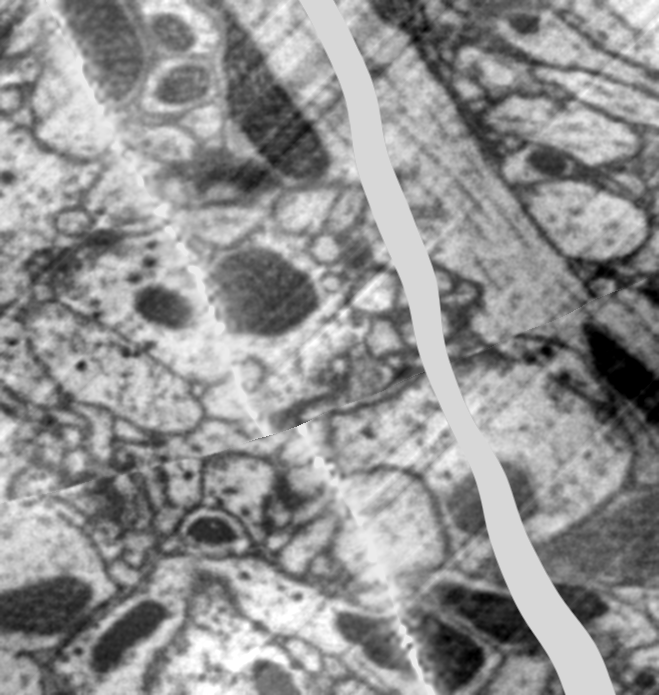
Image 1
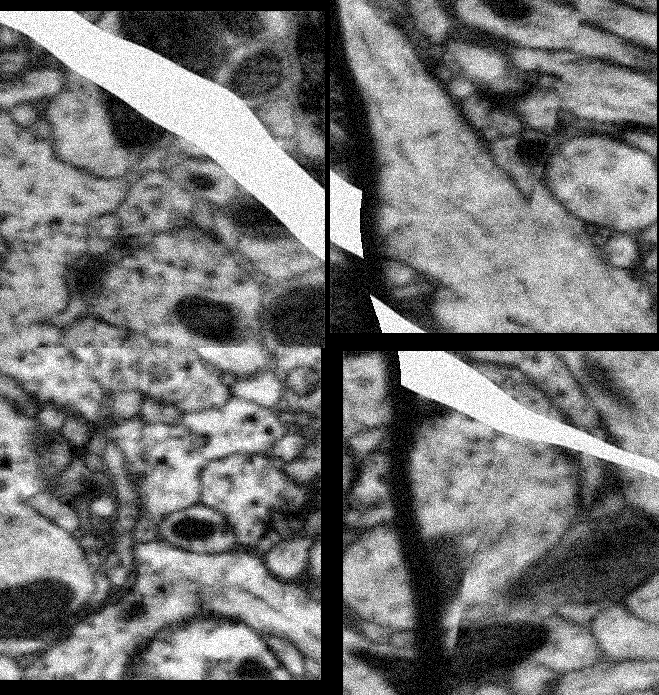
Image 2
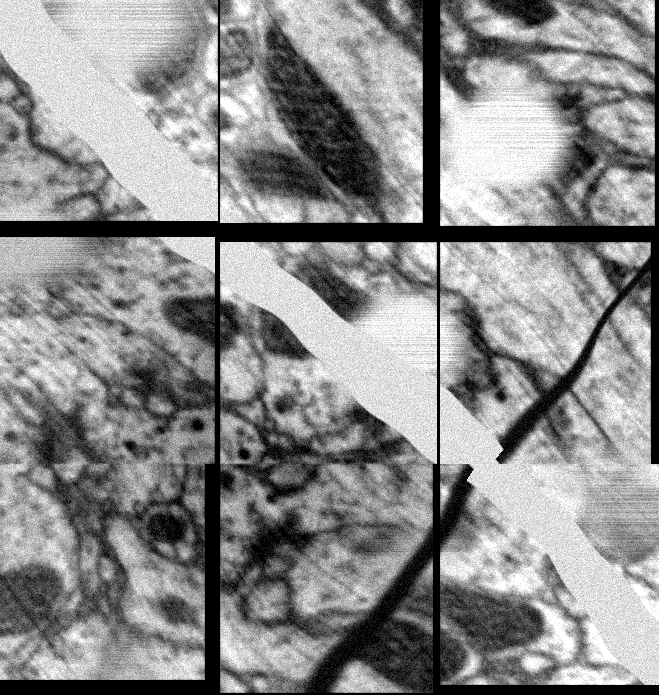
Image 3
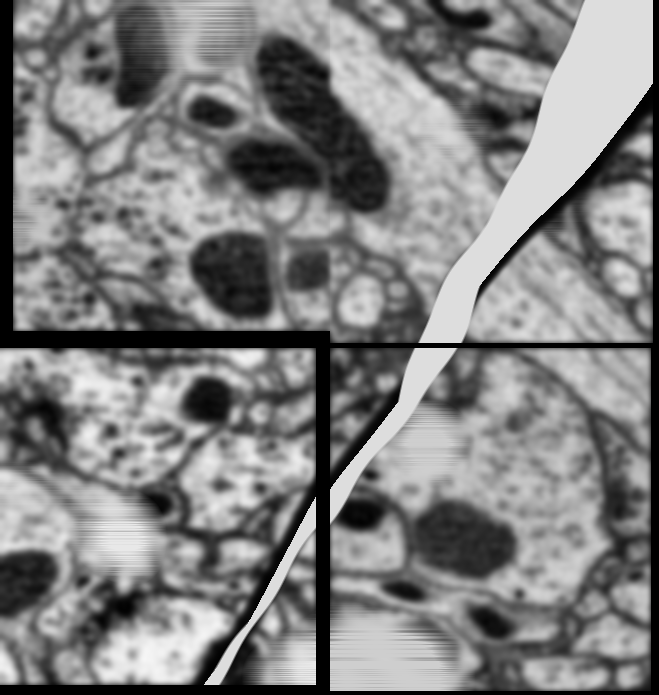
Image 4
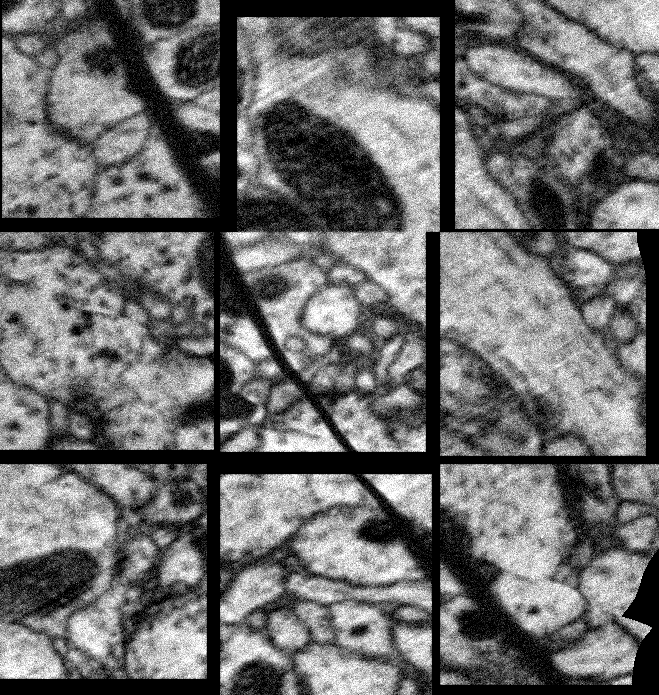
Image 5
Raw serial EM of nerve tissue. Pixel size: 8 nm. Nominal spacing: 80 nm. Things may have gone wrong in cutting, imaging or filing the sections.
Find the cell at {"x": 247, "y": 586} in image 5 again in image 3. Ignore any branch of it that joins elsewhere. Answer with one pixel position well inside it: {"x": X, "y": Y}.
{"x": 269, "y": 602}

